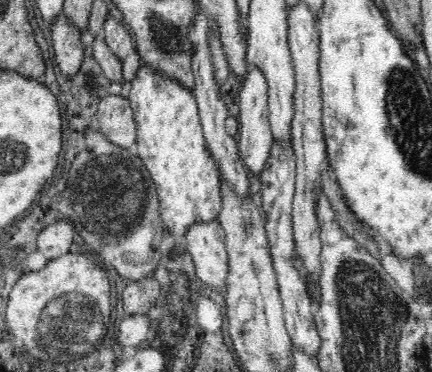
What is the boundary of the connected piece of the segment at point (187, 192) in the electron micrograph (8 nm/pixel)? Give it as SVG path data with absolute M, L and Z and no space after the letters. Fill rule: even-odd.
M140 66L129 90L129 103L132 104L133 116L136 122L136 144L139 157L157 187L158 212L166 231L185 236L187 228L195 222L211 222L220 216L221 186L220 175L210 156L205 135L200 123L198 104L195 95L188 88L162 78L152 68Z

